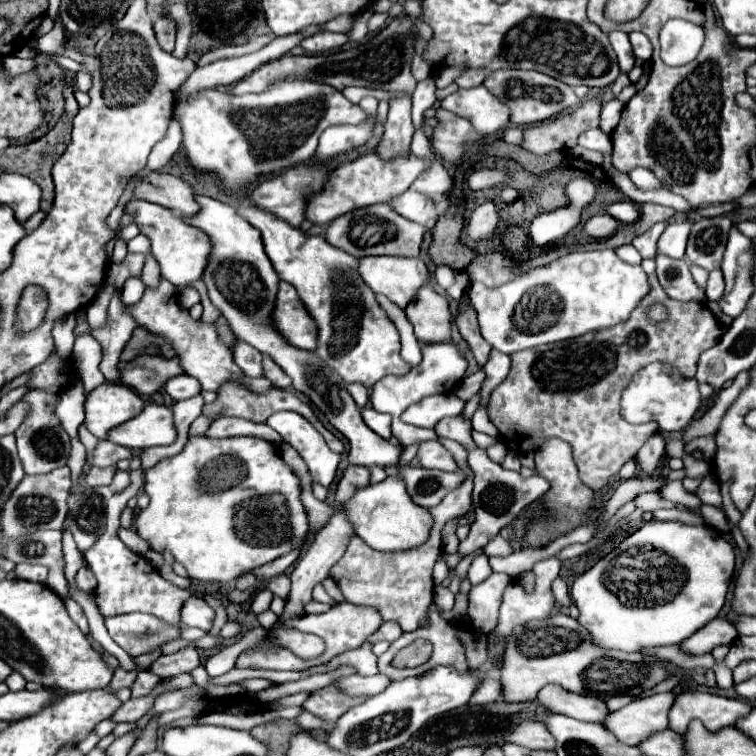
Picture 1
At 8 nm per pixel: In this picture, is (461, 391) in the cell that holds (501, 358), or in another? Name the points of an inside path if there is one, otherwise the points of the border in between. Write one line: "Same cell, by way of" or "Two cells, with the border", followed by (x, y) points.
Two cells, with the border (480, 392), (480, 390), (482, 389), (483, 381), (486, 379), (485, 372), (482, 370)

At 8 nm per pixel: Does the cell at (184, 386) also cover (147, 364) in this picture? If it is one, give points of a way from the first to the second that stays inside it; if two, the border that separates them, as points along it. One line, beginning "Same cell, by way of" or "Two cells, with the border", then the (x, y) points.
Two cells, with the border (164, 387), (165, 383), (170, 378), (184, 374)

